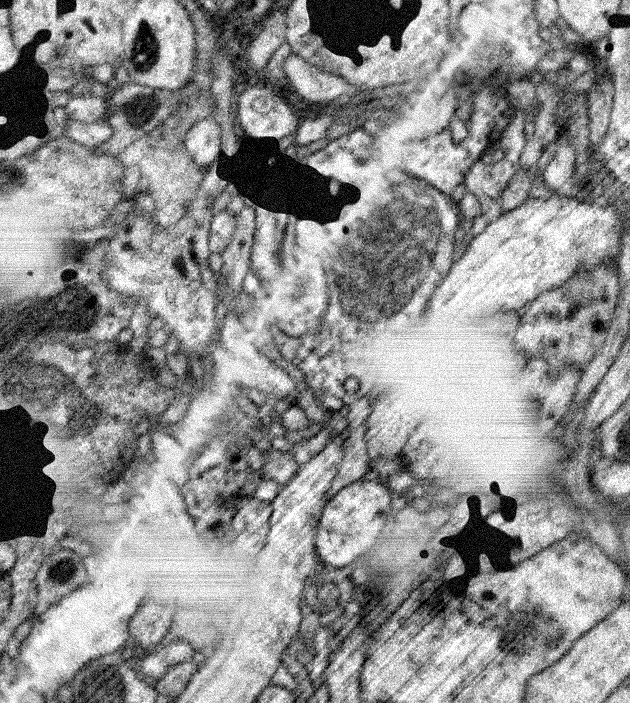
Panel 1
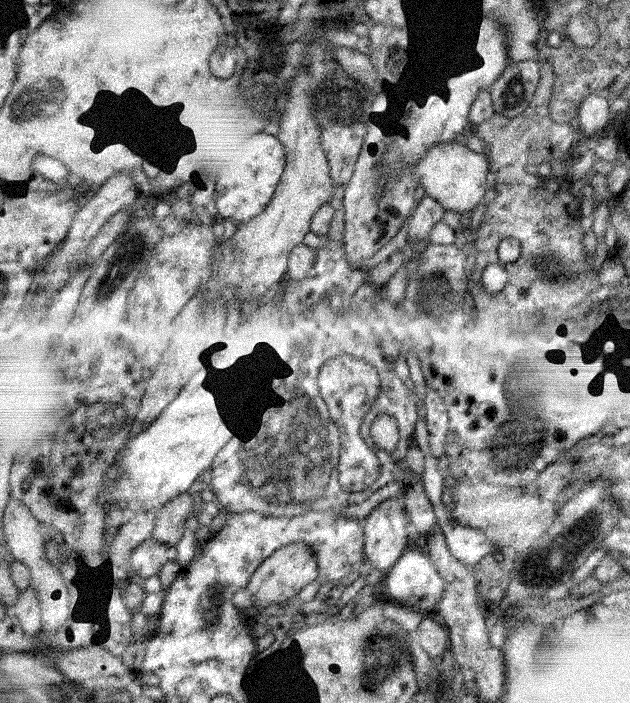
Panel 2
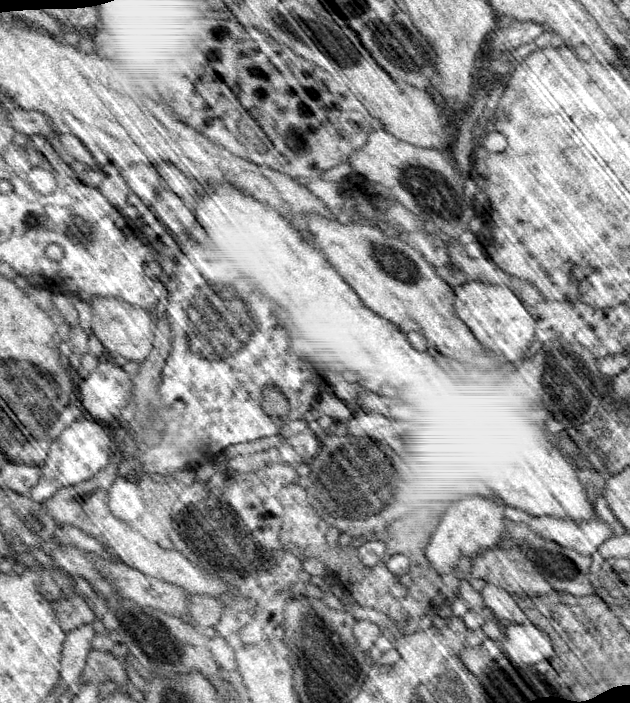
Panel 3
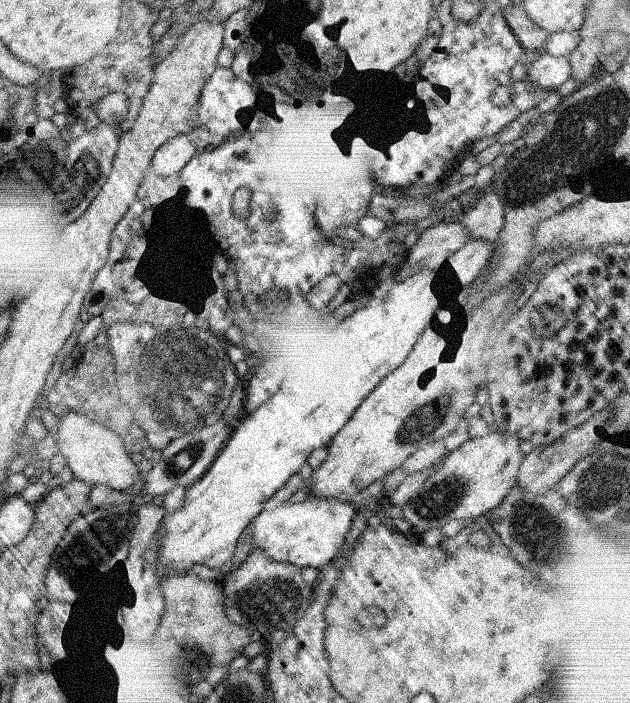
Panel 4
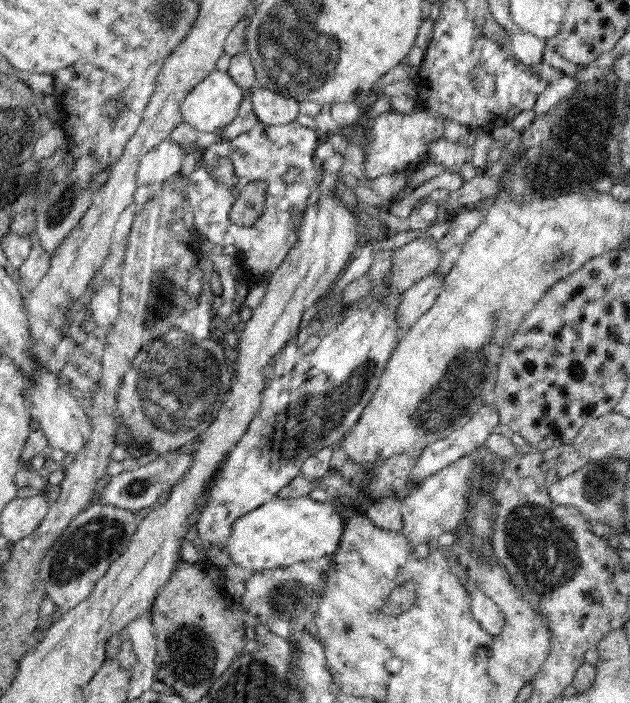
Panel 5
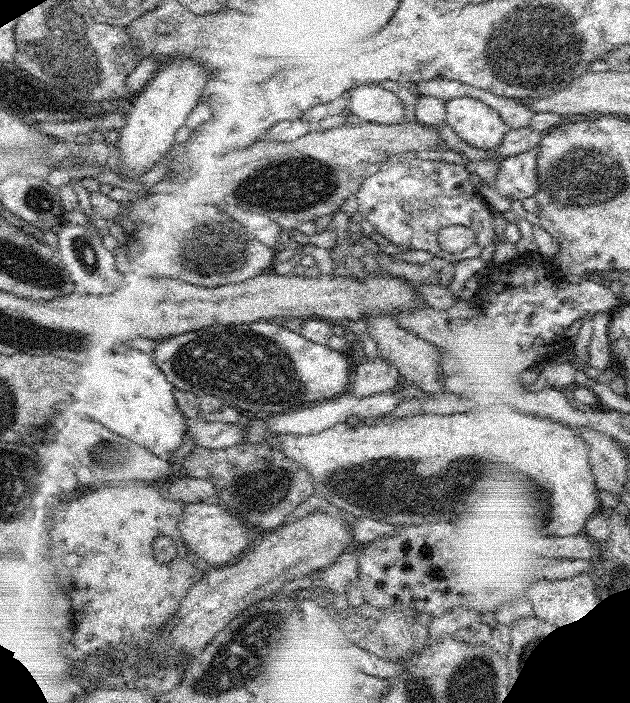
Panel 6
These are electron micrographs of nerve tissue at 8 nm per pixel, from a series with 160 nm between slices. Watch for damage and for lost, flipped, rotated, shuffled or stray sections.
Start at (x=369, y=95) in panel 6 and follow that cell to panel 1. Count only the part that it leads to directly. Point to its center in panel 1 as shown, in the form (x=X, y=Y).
(x=203, y=143)

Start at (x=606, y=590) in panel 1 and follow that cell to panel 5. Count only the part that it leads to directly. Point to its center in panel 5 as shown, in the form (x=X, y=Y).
(x=453, y=672)

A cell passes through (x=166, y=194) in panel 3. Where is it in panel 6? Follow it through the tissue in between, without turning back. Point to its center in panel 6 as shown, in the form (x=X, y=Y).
(x=419, y=365)

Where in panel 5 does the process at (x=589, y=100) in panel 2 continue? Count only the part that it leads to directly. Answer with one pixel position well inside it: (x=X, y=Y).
(x=21, y=517)

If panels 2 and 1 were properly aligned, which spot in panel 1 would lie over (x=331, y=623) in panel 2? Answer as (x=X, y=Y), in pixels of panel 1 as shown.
(x=347, y=92)

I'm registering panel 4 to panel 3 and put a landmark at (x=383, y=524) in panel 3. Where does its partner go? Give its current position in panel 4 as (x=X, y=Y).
(x=136, y=399)

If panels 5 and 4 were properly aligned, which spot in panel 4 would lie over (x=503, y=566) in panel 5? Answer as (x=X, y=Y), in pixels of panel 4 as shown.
(x=503, y=566)

